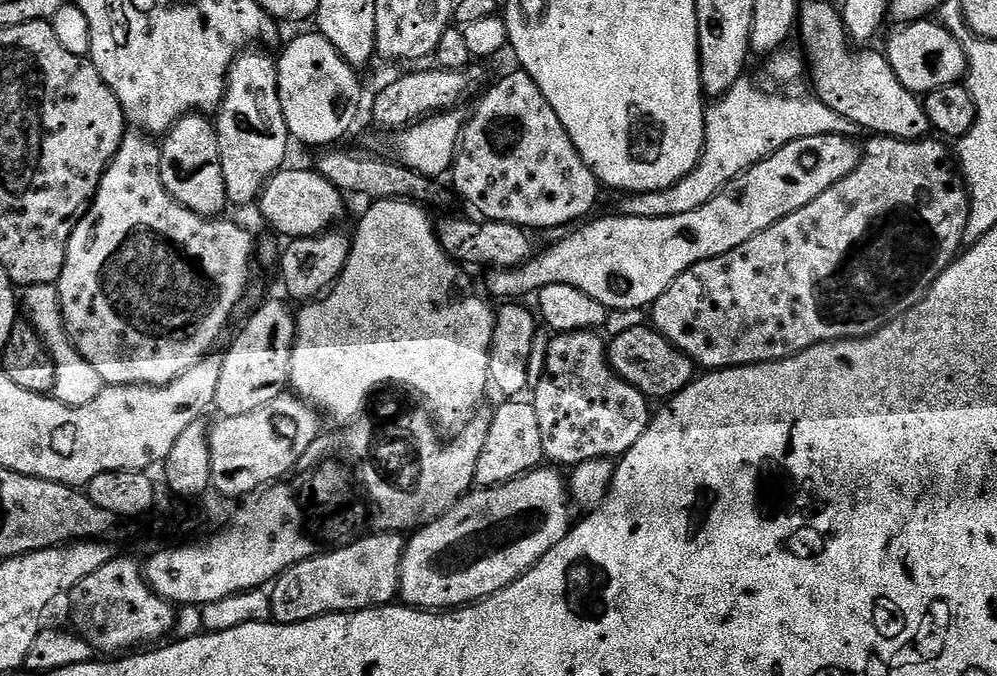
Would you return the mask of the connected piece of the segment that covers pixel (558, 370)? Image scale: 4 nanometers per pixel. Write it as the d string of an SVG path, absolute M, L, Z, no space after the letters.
M595 331L561 332L553 335L548 342L545 370L546 372L541 378L541 384L534 390L534 396L536 396L534 397L534 403L538 410L538 427L542 430L542 450L544 451L545 461L551 462L556 466L561 466L560 464L575 466L582 462L590 462L591 460L619 458L625 456L625 454L634 446L634 442L638 442L638 438L642 438L642 434L648 429L650 423L650 411L648 412L648 404L650 404L649 397L643 396L637 388L630 386L616 371L614 371L611 364L608 363L605 337L600 337L600 334L597 334Z

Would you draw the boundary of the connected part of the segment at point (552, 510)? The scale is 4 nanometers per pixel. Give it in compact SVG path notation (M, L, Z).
M541 466L508 484L499 484L497 488L469 491L450 511L442 514L442 518L411 533L404 545L399 599L410 608L455 610L485 600L513 584L518 577L525 576L547 552L562 542L562 538L566 538L574 524L565 477L555 471L559 472L555 467Z

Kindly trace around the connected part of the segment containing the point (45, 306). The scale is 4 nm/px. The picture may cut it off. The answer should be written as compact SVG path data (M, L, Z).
M39 284L23 293L22 304L23 307L24 304L28 307L27 319L40 331L44 345L56 363L56 392L59 400L69 404L71 408L77 408L98 398L98 394L106 386L105 382L98 374L98 370L94 370L94 366L90 366L90 362L82 358L82 354L68 337L68 331L64 328L64 315L60 309L59 291L51 284Z

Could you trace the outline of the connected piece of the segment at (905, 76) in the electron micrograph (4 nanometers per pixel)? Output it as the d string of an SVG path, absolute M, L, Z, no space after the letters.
M931 19L915 20L912 24L897 27L888 40L886 55L894 74L906 86L906 90L927 94L942 86L961 83L968 74L968 56L957 33L944 27L943 23L931 24Z

